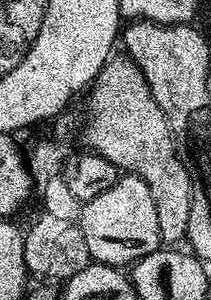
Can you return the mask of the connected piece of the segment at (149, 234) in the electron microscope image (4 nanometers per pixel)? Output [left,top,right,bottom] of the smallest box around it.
[78,174,161,268]

